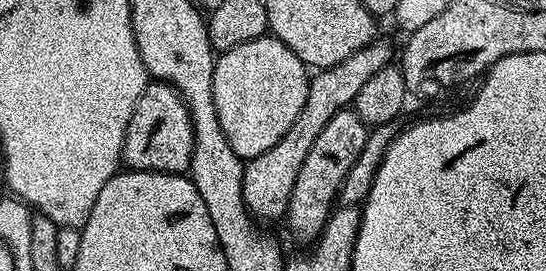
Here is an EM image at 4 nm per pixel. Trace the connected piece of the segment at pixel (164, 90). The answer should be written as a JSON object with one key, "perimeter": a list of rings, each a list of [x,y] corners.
{"perimeter":[[[152,80],[135,105],[125,131],[122,164],[128,170],[147,169],[150,173],[182,173],[191,168],[195,132],[187,104],[172,85]]]}

